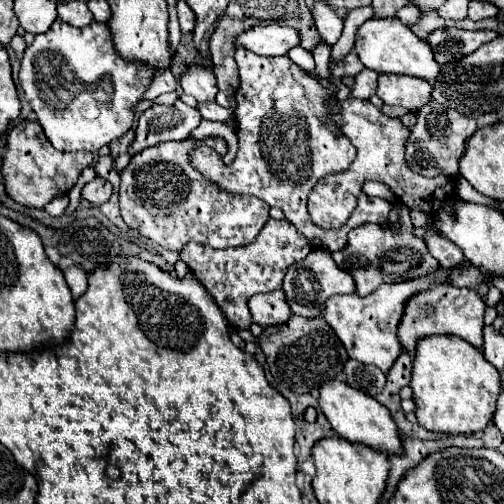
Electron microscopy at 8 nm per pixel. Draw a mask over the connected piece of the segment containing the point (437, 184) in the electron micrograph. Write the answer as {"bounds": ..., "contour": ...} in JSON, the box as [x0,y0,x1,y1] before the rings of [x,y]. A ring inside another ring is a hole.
{"bounds":[308,98,458,230],"contour":[[[348,98],[348,100],[344,100],[344,102],[336,100],[336,102],[340,104],[340,112],[338,112],[332,120],[336,120],[336,122],[340,124],[340,130],[344,132],[344,136],[348,136],[348,140],[356,146],[358,158],[350,164],[348,170],[344,170],[344,172],[340,172],[340,174],[324,176],[324,180],[320,180],[320,182],[316,184],[316,188],[312,188],[310,200],[308,200],[308,212],[310,212],[314,224],[318,224],[320,228],[328,228],[328,230],[340,228],[340,226],[350,218],[350,214],[354,212],[356,200],[358,200],[358,196],[360,196],[360,192],[362,192],[362,184],[364,184],[366,180],[380,180],[380,182],[384,182],[384,184],[394,192],[394,196],[396,196],[398,200],[402,200],[404,206],[408,206],[410,210],[422,210],[422,212],[426,212],[428,216],[434,216],[438,210],[446,208],[448,204],[452,204],[454,198],[458,198],[458,194],[456,194],[456,180],[454,180],[452,176],[424,178],[424,176],[420,176],[420,174],[414,174],[414,172],[406,166],[404,146],[406,146],[406,142],[408,142],[410,130],[408,130],[398,118],[384,116],[370,100],[364,100],[364,104],[352,104],[350,100],[352,100],[352,98]]]}

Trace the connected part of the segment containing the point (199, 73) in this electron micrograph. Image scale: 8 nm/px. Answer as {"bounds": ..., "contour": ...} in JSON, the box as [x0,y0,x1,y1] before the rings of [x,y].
{"bounds":[180,66,218,102],"contour":[[[190,66],[180,80],[180,86],[186,94],[194,96],[198,102],[214,102],[218,88],[216,88],[216,78],[214,72],[204,68],[204,66]]]}

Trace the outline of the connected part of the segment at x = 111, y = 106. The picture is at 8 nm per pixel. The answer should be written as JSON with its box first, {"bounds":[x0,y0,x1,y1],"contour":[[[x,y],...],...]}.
{"bounds":[18,20,152,152],"contour":[[[56,20],[48,32],[38,34],[34,44],[26,48],[18,72],[18,80],[26,100],[30,102],[32,110],[38,114],[38,122],[46,138],[56,150],[98,152],[102,146],[124,136],[132,128],[132,120],[134,120],[132,106],[140,102],[142,94],[150,86],[152,72],[144,66],[126,62],[118,56],[118,52],[112,46],[112,38],[106,24],[92,22],[90,26],[76,28],[66,24],[64,20]]]}

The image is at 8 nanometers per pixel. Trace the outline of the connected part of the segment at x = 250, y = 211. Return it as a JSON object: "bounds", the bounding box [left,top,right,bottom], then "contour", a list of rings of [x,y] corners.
{"bounds":[120,138,270,252],"contour":[[[222,138],[164,142],[132,156],[128,168],[120,174],[120,212],[124,222],[160,244],[162,248],[180,252],[188,242],[198,242],[210,248],[230,248],[250,244],[270,218],[270,206],[254,196],[228,194],[216,184],[206,182],[206,176],[192,168],[190,152],[198,146],[210,146],[220,156],[228,146]]]}

